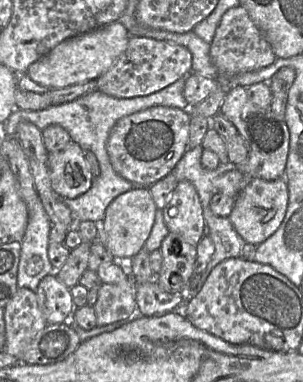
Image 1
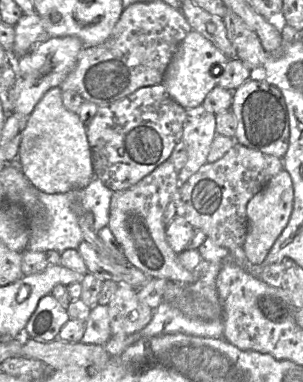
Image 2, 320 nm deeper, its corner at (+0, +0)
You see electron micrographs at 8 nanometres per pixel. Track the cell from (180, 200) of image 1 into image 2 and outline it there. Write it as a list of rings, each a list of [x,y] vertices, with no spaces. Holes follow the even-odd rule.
[[[203,105],[192,109],[186,109],[187,116],[183,126],[182,141],[187,149],[187,161],[178,173],[179,184],[187,181],[204,164],[207,163],[207,156],[216,133],[216,115],[207,111]]]

